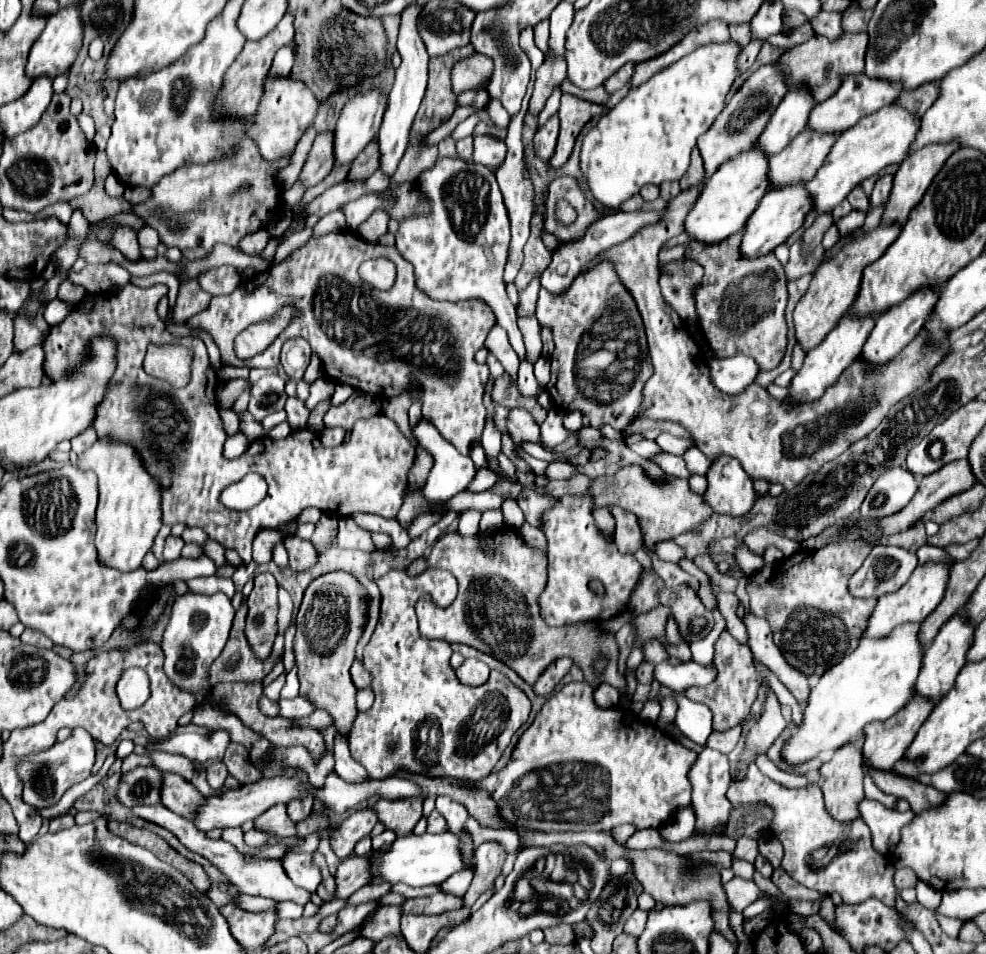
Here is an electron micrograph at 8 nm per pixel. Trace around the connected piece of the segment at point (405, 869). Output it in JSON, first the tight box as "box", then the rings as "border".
{"box":[370,832,464,886],"border":[[[452,832],[442,834],[408,834],[396,838],[390,846],[372,850],[370,854],[370,884],[408,884],[408,886],[436,886],[446,876],[464,870],[464,862],[460,856],[460,842]]]}

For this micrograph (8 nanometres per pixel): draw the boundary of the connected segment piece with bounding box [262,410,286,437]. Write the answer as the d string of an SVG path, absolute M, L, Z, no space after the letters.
M284 410L266 416L266 420L262 420L262 426L264 428L264 434L262 434L262 437L268 437L272 426L274 426L274 424L280 424L280 422L284 422L284 420L286 420L286 412L284 412Z

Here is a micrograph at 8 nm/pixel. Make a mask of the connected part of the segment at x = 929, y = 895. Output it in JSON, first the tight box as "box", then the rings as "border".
{"box":[916,882,940,910],"border":[[[918,882],[916,894],[918,894],[918,902],[924,904],[928,910],[936,910],[940,906],[940,890],[932,888],[926,882]]]}

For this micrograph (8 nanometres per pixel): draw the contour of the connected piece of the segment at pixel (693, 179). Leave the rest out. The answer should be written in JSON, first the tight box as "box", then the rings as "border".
{"box":[680,148,704,190],"border":[[[694,148],[694,150],[692,150],[692,164],[690,164],[688,172],[686,172],[686,174],[682,176],[682,180],[680,180],[680,186],[682,186],[682,190],[686,190],[686,188],[694,186],[698,180],[702,180],[702,176],[704,176],[702,158],[700,158],[700,152],[698,152],[698,148]]]}

